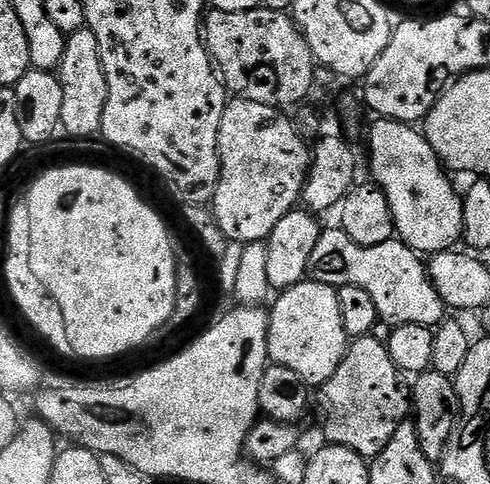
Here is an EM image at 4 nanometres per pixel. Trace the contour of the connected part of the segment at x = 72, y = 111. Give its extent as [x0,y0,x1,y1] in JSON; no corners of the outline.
[58,27,106,140]

